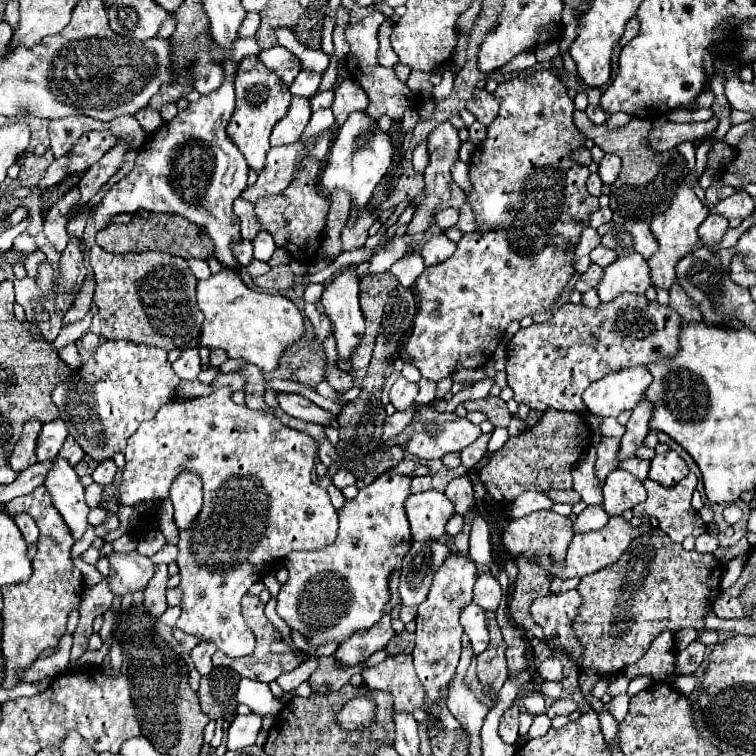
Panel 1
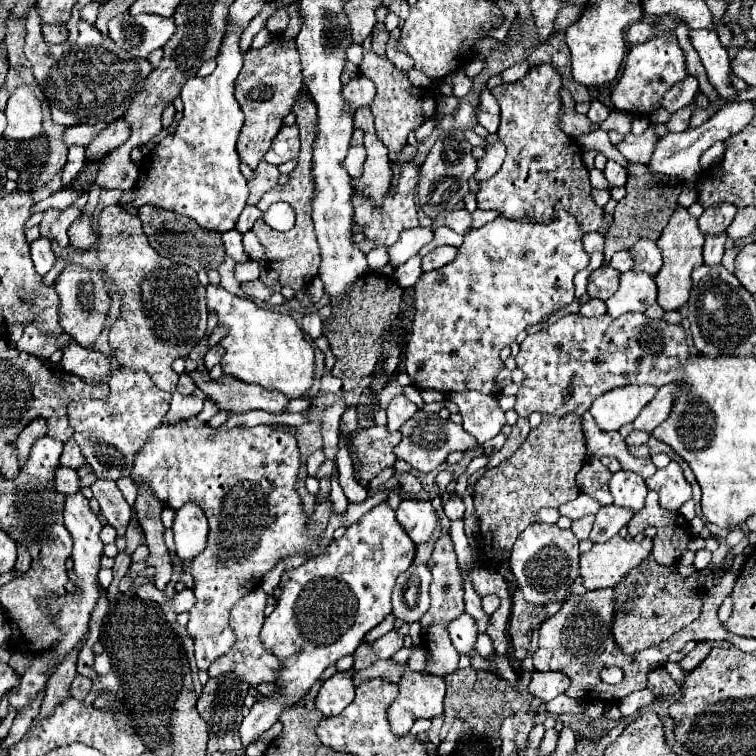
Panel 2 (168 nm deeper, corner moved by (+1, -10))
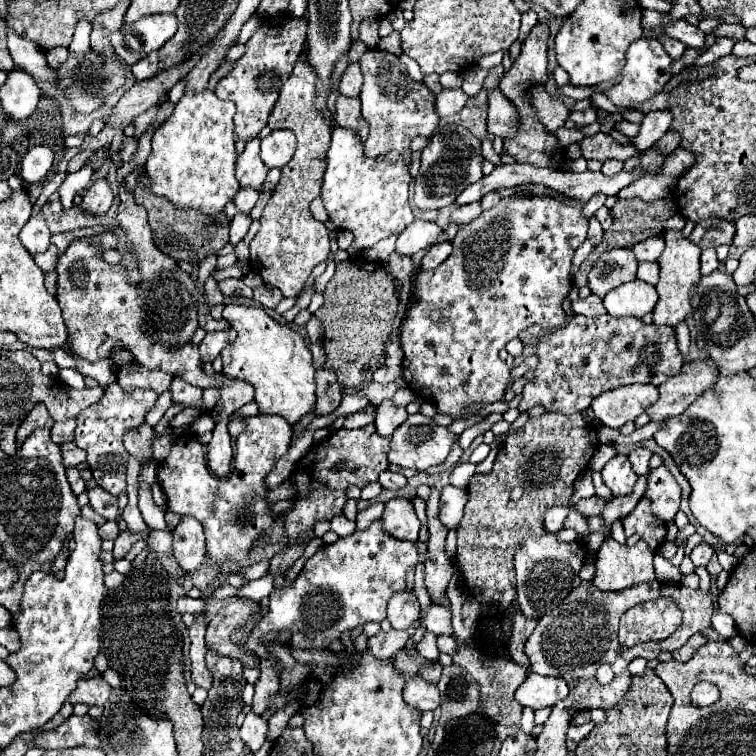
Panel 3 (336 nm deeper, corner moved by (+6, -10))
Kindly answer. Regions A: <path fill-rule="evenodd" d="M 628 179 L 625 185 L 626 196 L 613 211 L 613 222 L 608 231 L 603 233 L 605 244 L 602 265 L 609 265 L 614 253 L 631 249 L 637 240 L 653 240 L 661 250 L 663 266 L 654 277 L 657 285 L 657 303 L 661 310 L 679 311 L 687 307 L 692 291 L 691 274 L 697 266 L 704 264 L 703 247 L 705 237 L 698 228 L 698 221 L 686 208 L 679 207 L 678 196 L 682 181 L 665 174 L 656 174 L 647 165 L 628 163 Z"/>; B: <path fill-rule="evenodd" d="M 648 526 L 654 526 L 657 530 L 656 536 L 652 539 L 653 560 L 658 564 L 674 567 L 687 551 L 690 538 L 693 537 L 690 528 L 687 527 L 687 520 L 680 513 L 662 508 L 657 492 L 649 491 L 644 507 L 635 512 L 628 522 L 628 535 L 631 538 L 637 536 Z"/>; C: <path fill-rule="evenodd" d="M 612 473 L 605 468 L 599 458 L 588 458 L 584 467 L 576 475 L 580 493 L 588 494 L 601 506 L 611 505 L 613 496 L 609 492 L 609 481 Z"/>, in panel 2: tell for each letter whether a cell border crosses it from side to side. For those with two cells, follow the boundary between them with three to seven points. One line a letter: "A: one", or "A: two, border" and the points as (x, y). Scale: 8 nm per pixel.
A: two, border (678, 206), (665, 224), (656, 241)
B: one
C: one

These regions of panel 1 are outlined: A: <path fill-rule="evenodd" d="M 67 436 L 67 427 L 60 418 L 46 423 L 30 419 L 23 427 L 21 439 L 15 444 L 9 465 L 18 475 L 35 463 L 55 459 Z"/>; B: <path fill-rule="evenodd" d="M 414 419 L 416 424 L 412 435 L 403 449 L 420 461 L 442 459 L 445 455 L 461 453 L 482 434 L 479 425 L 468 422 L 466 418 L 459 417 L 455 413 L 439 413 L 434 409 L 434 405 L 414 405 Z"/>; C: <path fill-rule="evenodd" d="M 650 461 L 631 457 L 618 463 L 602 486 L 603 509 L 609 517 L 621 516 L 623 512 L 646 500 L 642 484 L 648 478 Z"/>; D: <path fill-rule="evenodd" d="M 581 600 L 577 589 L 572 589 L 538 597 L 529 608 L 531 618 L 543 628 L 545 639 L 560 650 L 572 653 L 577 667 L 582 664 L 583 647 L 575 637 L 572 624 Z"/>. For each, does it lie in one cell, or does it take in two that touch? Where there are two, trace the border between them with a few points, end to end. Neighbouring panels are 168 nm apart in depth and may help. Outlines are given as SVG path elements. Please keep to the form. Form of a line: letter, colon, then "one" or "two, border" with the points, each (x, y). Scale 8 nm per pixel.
A: two, border (42, 423), (35, 438), (37, 462)
B: one
C: two, border (618, 467), (632, 473), (642, 482)
D: one

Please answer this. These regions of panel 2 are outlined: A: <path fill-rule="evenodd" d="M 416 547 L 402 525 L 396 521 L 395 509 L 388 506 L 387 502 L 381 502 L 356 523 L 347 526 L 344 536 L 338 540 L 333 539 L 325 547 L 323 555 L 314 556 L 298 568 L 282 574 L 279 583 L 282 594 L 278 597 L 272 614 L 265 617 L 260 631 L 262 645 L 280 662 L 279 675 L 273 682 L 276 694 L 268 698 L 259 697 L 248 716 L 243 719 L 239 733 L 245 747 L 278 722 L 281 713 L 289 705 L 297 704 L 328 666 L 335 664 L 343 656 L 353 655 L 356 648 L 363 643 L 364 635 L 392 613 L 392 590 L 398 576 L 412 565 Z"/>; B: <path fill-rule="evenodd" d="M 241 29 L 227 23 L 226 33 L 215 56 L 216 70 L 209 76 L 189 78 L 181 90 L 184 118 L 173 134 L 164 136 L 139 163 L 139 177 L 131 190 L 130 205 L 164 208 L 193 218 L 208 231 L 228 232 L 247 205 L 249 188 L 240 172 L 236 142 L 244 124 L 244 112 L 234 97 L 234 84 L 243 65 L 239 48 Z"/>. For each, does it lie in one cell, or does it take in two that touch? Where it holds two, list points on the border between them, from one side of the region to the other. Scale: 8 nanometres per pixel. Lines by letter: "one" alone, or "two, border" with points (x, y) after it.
A: one
B: one

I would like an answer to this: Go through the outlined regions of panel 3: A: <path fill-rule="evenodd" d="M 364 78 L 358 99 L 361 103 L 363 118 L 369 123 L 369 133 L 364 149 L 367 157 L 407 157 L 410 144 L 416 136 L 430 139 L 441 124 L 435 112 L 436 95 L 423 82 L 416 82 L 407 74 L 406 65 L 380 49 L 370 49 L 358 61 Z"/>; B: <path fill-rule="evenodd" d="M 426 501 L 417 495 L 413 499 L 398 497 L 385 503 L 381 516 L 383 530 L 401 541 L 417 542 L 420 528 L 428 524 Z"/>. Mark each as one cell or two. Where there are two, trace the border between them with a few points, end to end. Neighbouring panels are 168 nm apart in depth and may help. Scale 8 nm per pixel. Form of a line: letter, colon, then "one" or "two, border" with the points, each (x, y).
A: one
B: two, border (411, 499), (410, 502), (414, 513), (422, 525)

